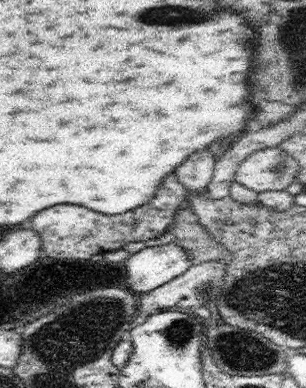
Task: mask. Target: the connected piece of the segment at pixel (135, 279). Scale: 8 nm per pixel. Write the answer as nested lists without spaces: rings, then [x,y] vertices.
[[[175,241],[145,247],[126,259],[128,287],[134,291],[152,291],[191,266],[189,253]]]

